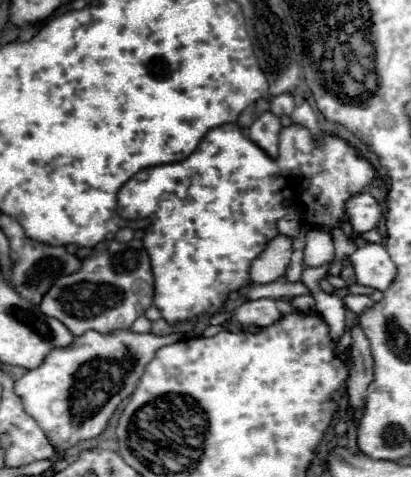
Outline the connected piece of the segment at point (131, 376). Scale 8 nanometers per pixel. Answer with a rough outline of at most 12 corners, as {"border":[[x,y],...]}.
{"border":[[132,330],[76,336],[16,380],[66,452],[100,436],[158,348]]}

